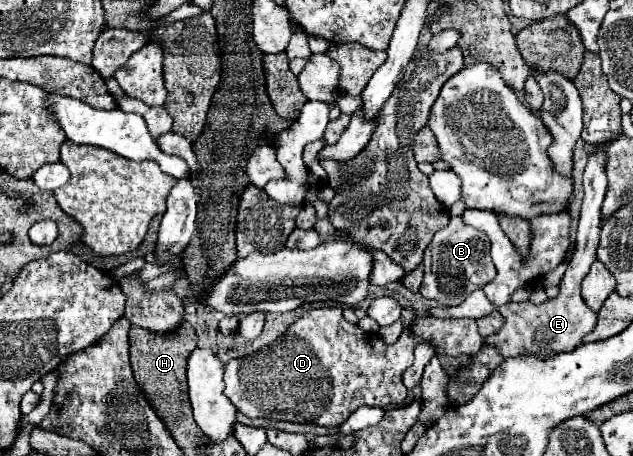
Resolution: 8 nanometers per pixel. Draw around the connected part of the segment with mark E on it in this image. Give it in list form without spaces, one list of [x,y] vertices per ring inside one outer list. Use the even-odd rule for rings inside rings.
[[[602,143],[598,145],[594,153],[588,155],[588,165],[584,171],[584,203],[582,203],[582,213],[580,213],[580,223],[578,223],[578,233],[576,233],[574,255],[560,281],[558,297],[548,299],[542,305],[524,301],[524,303],[510,303],[498,309],[504,317],[504,325],[496,335],[486,337],[484,345],[496,347],[504,359],[524,357],[524,355],[548,359],[558,353],[568,353],[576,349],[582,343],[584,335],[592,333],[596,327],[596,313],[588,311],[586,303],[582,301],[580,283],[590,271],[590,265],[596,261],[596,247],[598,247],[598,235],[600,235],[600,207],[602,207],[606,187],[608,187],[608,179],[604,175],[604,163],[608,159],[608,155],[604,155],[604,147],[608,145],[612,143]]]

